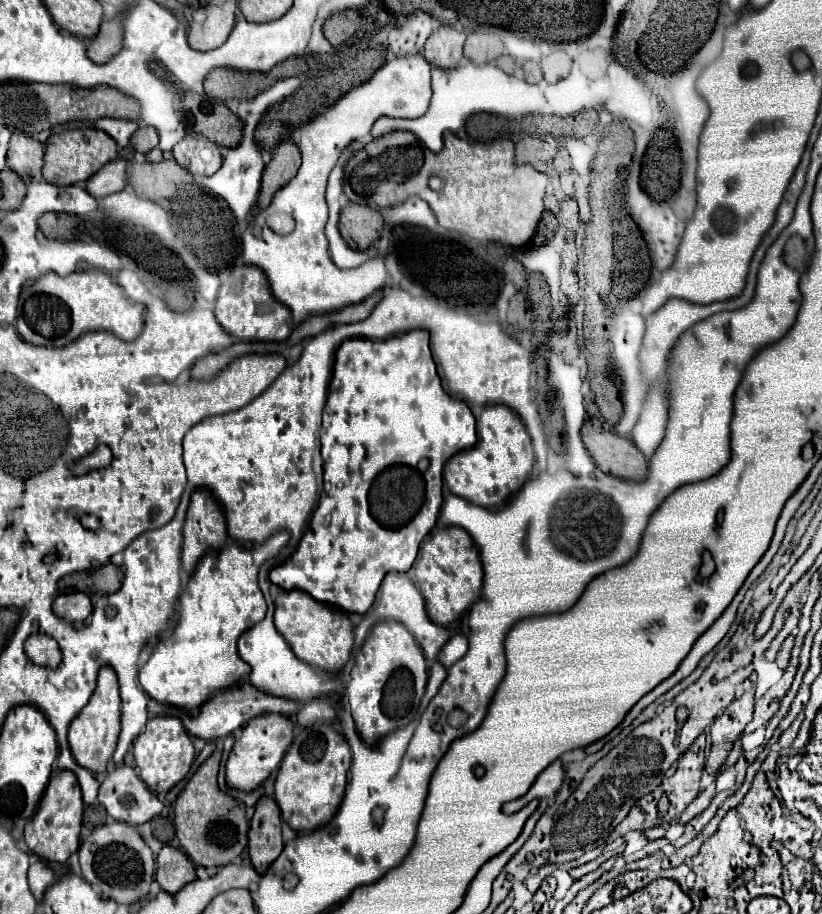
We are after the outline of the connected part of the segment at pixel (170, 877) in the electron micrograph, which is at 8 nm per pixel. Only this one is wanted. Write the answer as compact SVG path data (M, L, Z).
M164 846L158 854L158 870L156 870L156 880L160 888L168 894L176 894L182 886L188 882L196 880L196 868L188 860L188 856L176 848Z

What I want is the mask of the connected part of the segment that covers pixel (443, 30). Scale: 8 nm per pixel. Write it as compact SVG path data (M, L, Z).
M440 26L426 42L424 58L436 66L436 68L456 68L462 62L462 46L464 46L466 34L458 32L448 26Z

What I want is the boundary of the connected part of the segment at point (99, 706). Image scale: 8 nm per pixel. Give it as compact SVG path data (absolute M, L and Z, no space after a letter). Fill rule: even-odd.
M102 668L98 676L98 686L90 698L90 702L82 708L82 712L72 720L68 742L74 760L78 760L78 766L90 770L92 774L104 774L108 762L112 760L112 754L116 750L120 734L120 692L116 674L110 672L110 668Z

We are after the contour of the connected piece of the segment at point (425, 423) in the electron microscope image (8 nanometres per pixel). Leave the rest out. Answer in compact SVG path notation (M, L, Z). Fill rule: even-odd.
M410 330L388 340L346 340L336 352L334 376L328 402L324 406L320 429L323 484L318 506L310 521L310 530L300 540L292 558L270 572L272 584L284 590L304 590L314 600L330 604L346 614L366 614L374 594L388 572L408 572L416 560L422 538L434 528L442 504L442 468L450 456L476 444L476 420L462 400L450 398L436 372L430 354L430 334ZM420 458L430 460L424 478L424 502L416 516L398 530L382 528L368 510L368 490L374 478L390 466L416 468Z

